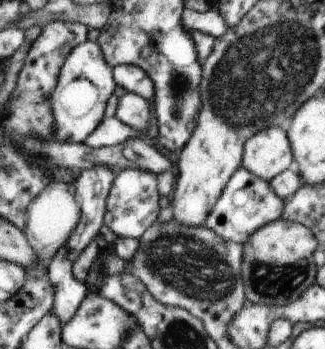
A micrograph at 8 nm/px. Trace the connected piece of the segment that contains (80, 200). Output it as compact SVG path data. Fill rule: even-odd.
M93 166L83 170L73 180L73 196L81 208L79 222L67 238L69 260L75 262L77 256L87 248L87 244L99 234L103 226L105 200L109 196L109 188L113 184L115 172L109 166Z

